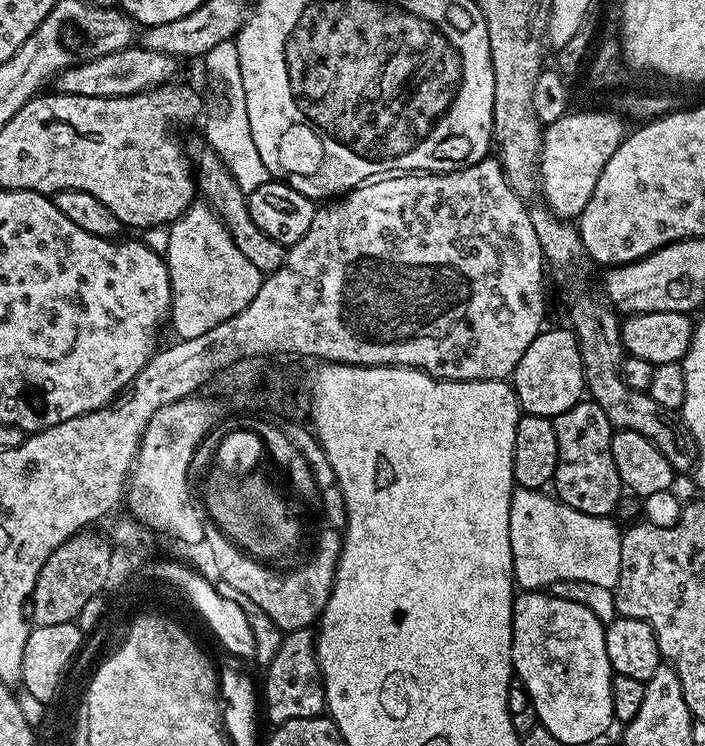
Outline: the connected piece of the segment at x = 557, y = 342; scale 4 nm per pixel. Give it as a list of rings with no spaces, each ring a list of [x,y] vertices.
[[[568,326],[563,328],[545,327],[526,346],[518,366],[514,366],[510,383],[521,413],[525,416],[547,416],[554,418],[566,414],[570,406],[579,404],[585,399],[585,379],[582,354],[579,352],[577,338]]]

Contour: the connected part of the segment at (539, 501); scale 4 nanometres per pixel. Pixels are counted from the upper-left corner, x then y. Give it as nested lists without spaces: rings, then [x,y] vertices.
[[[513,487],[512,501],[510,502],[510,550],[512,551],[512,578],[515,587],[520,590],[548,590],[553,586],[591,586],[594,588],[615,589],[620,577],[620,538],[621,529],[616,529],[615,519],[607,516],[591,516],[582,514],[570,506],[566,506],[555,495],[535,488]]]

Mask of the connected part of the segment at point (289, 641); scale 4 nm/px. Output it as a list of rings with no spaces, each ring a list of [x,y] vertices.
[[[311,627],[285,632],[282,646],[278,646],[278,654],[274,654],[274,662],[267,664],[265,672],[268,673],[264,676],[264,688],[262,684],[262,708],[268,711],[272,726],[285,724],[294,718],[325,715],[324,677],[320,674],[316,637]]]

